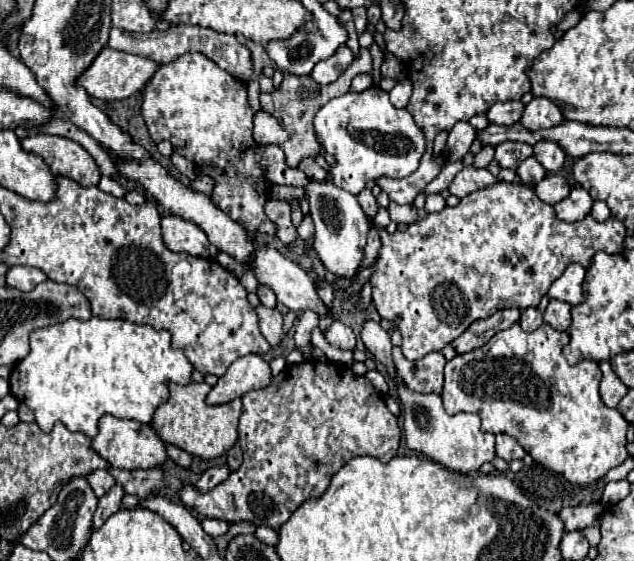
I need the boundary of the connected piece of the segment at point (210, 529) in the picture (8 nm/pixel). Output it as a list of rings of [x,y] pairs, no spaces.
[[[205,518],[203,522],[201,522],[201,526],[203,526],[203,530],[209,534],[209,536],[223,536],[223,534],[227,534],[227,530],[229,530],[229,524],[227,522],[223,522],[223,520],[211,520],[211,518]]]

